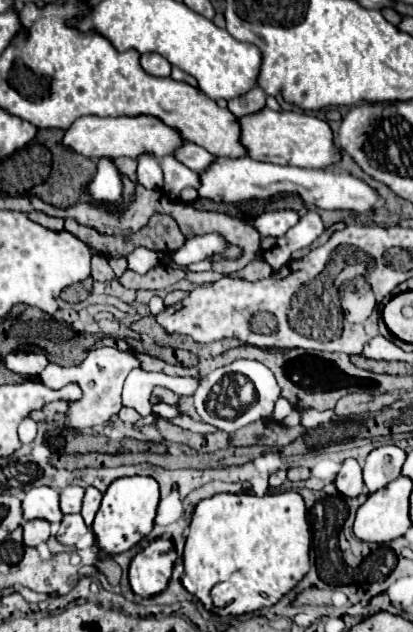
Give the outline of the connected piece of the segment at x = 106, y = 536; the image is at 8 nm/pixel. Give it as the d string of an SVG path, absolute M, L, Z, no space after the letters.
M134 475L134 477L116 479L106 489L100 509L92 523L92 531L94 531L98 547L108 555L116 555L116 553L124 553L132 549L140 539L144 539L152 531L158 501L160 501L158 483L152 477Z

